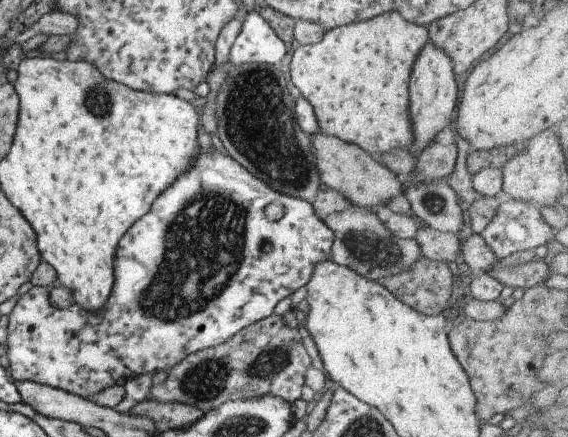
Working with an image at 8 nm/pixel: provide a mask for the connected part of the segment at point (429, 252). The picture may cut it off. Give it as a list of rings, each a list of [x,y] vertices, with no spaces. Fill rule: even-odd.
[[[428,226],[418,230],[414,238],[425,258],[444,263],[455,260],[456,254],[460,252],[460,239],[461,236],[450,232],[437,232]]]

